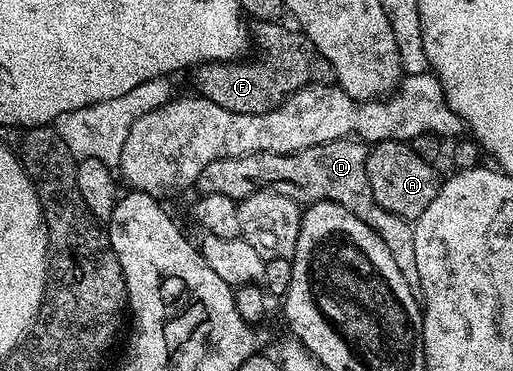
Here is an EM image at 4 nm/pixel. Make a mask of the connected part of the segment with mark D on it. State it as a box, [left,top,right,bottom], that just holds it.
[200,137,422,298]

